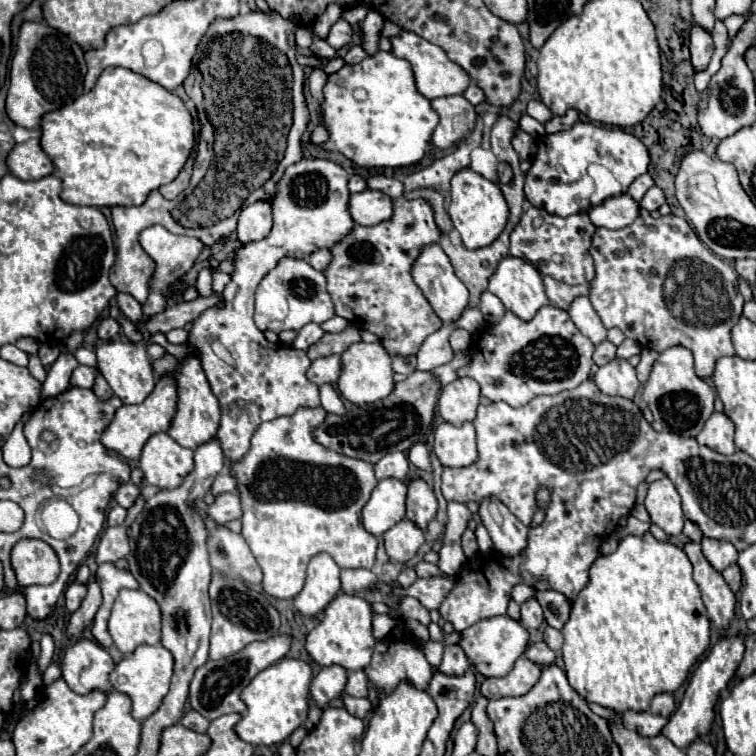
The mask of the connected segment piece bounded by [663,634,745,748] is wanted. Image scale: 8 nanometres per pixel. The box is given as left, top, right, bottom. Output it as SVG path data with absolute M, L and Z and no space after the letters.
M735 634L735 636L723 636L709 652L709 656L701 662L701 670L697 666L687 690L685 690L685 696L681 700L681 706L677 708L677 712L669 718L669 724L663 728L663 734L679 748L685 748L689 746L693 740L697 740L699 736L707 734L711 730L711 724L713 724L713 708L715 708L715 702L719 698L719 692L727 688L727 684L731 682L739 662L743 660L743 652L745 652L745 634Z

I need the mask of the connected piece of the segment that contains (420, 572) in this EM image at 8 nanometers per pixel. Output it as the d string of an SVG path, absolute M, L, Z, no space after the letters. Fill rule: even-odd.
M419 562L417 566L415 566L415 570L417 570L417 576L419 578L431 578L431 576L441 576L443 572L437 568L437 564L429 564L429 562Z

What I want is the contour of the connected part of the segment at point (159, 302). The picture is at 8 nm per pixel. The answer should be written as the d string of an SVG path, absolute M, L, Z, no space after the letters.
M155 224L155 226L151 226L151 228L145 228L145 230L141 232L141 236L139 236L139 242L141 242L143 250L145 250L145 252L153 258L153 262L155 262L155 272L153 272L153 276L151 276L151 280L149 280L151 292L149 292L147 302L143 304L143 316L147 318L147 316L153 316L153 314L161 312L161 310L167 306L167 296L169 296L171 286L191 270L191 266L195 264L195 258L197 258L197 254L201 252L203 244L201 244L201 240L197 240L197 238L171 234L167 228L163 228L163 226L159 226L159 224Z

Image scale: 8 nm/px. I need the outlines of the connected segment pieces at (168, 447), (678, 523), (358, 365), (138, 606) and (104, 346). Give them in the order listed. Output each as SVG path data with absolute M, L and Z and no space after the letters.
M167 432L153 434L141 452L139 468L157 488L177 488L193 468L193 450L179 446Z
M661 478L651 482L645 498L645 508L659 528L665 530L669 536L677 536L683 532L683 510L681 510L681 496L675 490L669 478Z
M355 342L351 344L343 354L341 354L341 376L337 380L337 390L339 394L353 402L353 404L371 404L381 398L385 398L393 390L393 368L391 368L391 358L387 350L377 342L377 344L367 344L367 342Z
M121 590L111 610L113 644L131 654L139 644L157 644L161 640L161 612L157 602L143 590Z
M111 340L111 342L101 342L95 352L97 352L97 370L103 374L103 378L109 382L113 392L125 404L139 404L151 394L151 390L155 388L155 376L145 344Z

